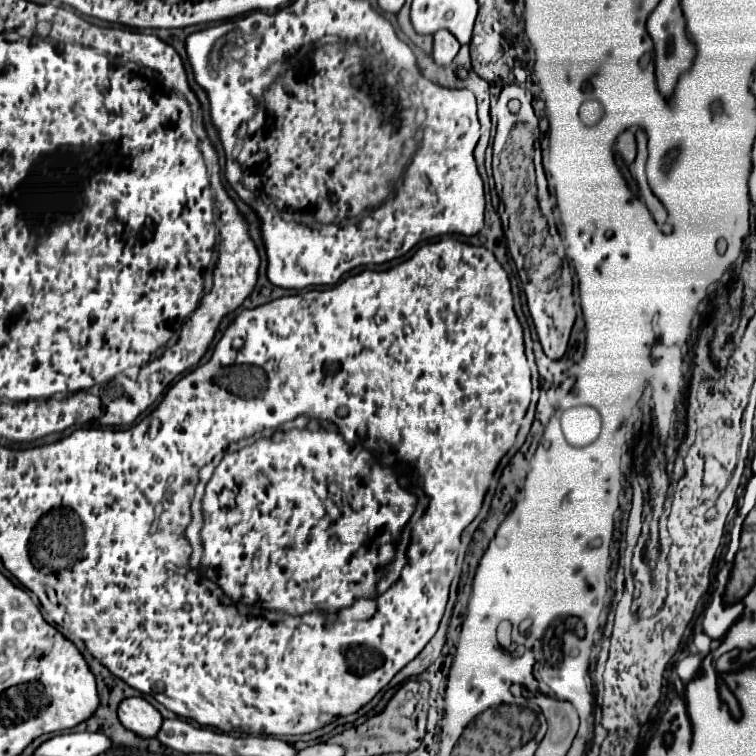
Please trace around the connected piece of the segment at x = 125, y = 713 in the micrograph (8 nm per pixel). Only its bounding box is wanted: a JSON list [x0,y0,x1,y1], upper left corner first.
[118,697,162,737]

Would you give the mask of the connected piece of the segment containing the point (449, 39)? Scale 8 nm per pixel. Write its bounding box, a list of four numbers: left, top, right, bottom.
[432,31,460,65]

